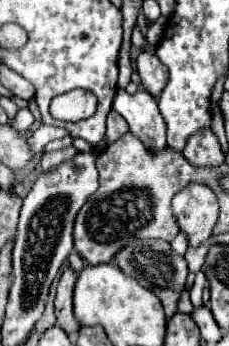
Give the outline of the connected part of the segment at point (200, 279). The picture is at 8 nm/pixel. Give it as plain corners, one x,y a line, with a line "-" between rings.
201,269
195,277
195,282
190,290
190,300
194,307
202,307
203,301
202,301
202,292
204,289
206,283
206,275
204,273
204,270

